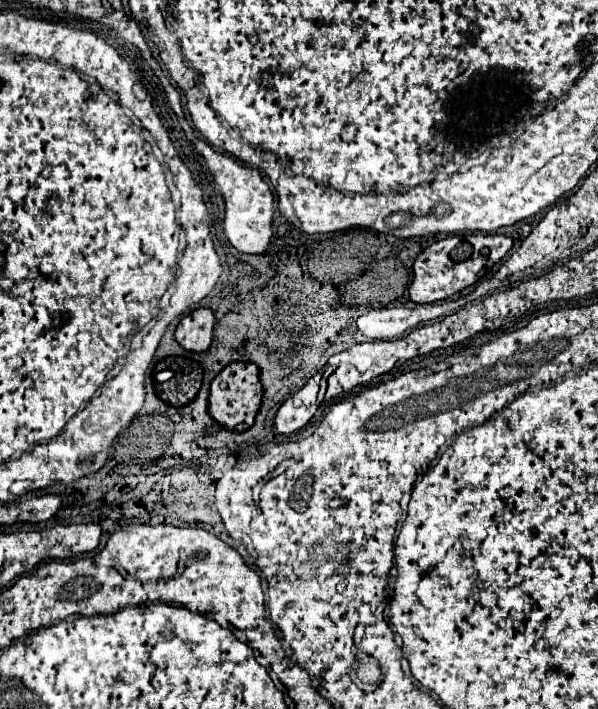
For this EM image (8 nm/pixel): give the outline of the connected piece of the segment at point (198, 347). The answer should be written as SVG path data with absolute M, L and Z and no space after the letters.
M197 308L183 316L175 328L175 340L191 352L205 352L211 346L215 316L209 308Z

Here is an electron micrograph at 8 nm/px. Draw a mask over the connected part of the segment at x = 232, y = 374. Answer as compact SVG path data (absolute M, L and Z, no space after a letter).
M231 362L225 366L211 382L211 394L209 394L209 416L227 430L233 432L245 432L253 426L255 414L259 410L263 396L263 388L259 382L259 368L255 364L245 362Z

